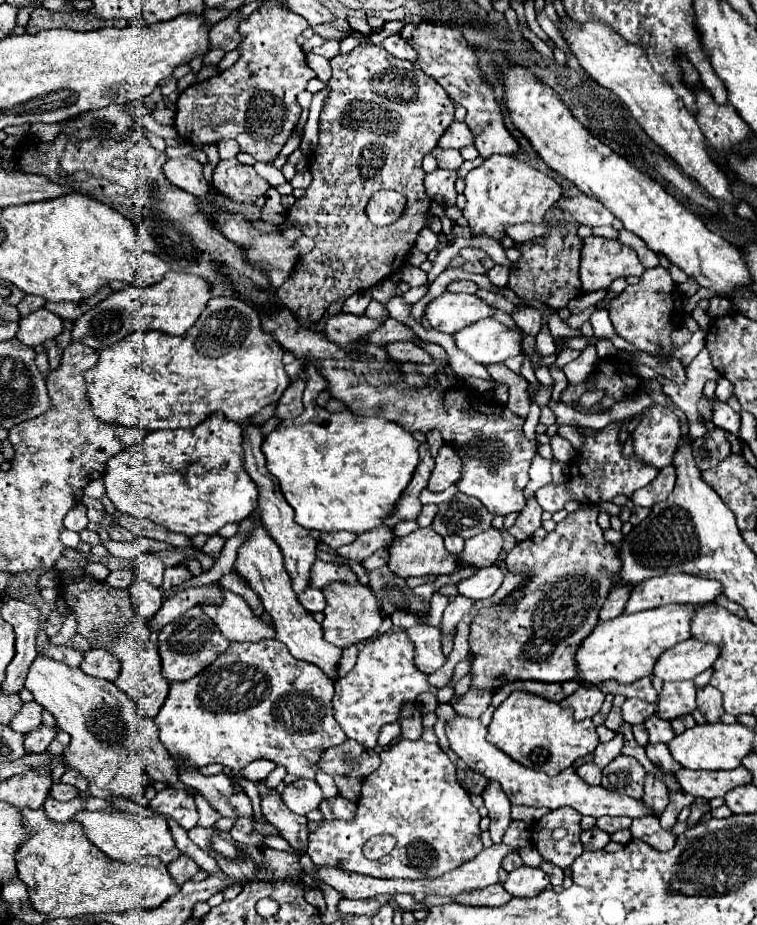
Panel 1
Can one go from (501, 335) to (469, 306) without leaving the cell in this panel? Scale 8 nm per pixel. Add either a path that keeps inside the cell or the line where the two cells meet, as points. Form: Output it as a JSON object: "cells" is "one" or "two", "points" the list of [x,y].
{"cells":"two","points":[[453,335],[464,330],[467,326],[472,326],[479,320],[493,317]]}

